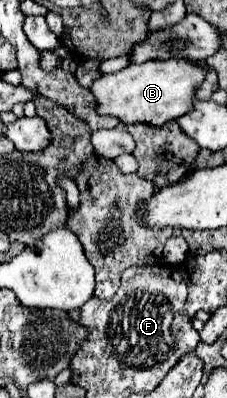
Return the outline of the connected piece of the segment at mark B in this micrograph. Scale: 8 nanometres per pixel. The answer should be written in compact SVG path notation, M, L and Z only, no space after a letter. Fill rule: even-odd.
M185 59L147 61L141 65L131 63L127 69L111 75L101 75L99 79L95 79L95 83L91 83L89 91L95 97L97 113L101 113L103 117L115 117L125 125L147 123L153 127L161 127L163 123L191 111L195 91L199 83L203 83L205 73L205 69Z

